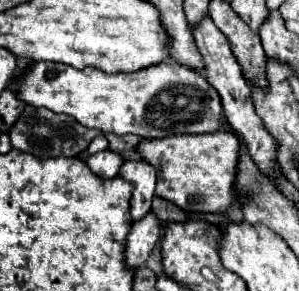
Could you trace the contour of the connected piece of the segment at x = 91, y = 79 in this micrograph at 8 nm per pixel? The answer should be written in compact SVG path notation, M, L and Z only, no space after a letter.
M168 59L156 67L148 67L144 71L114 73L114 75L106 75L104 71L98 71L92 67L74 69L74 67L66 67L62 63L40 61L40 63L34 63L30 67L30 71L24 75L20 89L18 89L18 97L34 107L46 107L54 113L72 115L84 127L102 129L104 133L116 133L116 135L134 133L144 139L162 139L162 137L170 137L170 135L178 135L178 133L180 135L182 133L188 133L188 135L214 133L214 131L222 131L226 127L218 91L202 77L200 71L194 71L194 69L180 65L172 59Z

